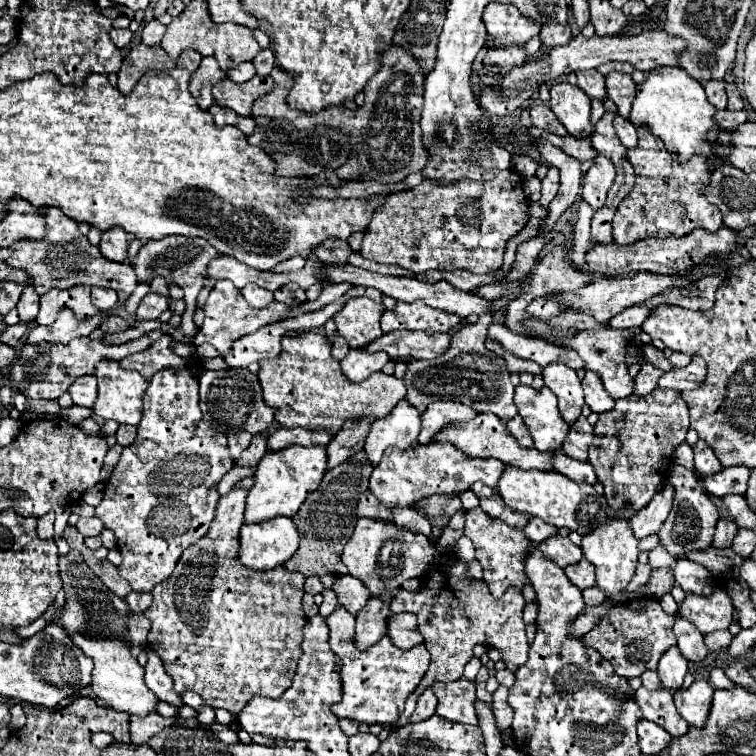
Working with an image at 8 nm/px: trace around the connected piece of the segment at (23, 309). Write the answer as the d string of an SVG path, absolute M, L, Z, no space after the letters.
M26 287L22 291L20 301L18 301L18 307L16 307L20 321L26 323L26 321L34 321L36 319L36 315L38 315L38 299L40 297L36 295L36 291L32 287Z

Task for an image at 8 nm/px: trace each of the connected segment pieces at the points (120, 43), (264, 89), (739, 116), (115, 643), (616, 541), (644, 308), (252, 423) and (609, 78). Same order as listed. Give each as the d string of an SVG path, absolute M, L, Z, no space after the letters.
M112 29L112 31L110 31L110 39L112 39L112 43L114 43L118 49L124 49L124 47L130 45L132 33L130 33L128 29Z
M256 75L242 85L230 79L224 79L214 85L214 101L228 109L234 109L242 117L252 117L252 103L258 97L270 93L272 89L274 89L274 81L270 75L268 77Z
M724 109L724 111L716 111L714 119L718 121L718 125L720 125L722 129L734 129L738 123L742 125L742 123L746 121L746 111L736 111L736 113L732 113L732 111Z
M66 631L68 637L94 661L92 669L92 691L96 697L104 699L112 709L124 711L128 715L140 715L144 717L146 713L156 711L156 695L146 687L144 683L144 667L132 657L130 647L124 643L122 637L100 637L100 635L88 635L88 633L70 633Z
M614 517L592 529L582 537L582 553L596 567L596 585L608 593L622 593L630 583L638 565L638 539L634 537L630 523L622 517Z
M636 305L630 309L624 309L622 313L618 313L616 317L612 317L608 321L608 325L612 329L632 329L632 327L642 327L642 323L648 319L650 315L650 307L648 305Z
M246 367L224 369L224 371L202 371L200 409L202 409L204 421L208 421L214 429L248 431L252 435L266 431L272 425L274 413L276 413L274 407L264 403L258 377L250 373Z
M612 71L606 75L606 93L608 99L612 99L618 107L618 113L622 117L630 115L630 105L634 101L634 93L636 93L636 85L632 81L630 75Z

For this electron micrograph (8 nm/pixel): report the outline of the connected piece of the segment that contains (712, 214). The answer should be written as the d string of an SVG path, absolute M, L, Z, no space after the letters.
M638 127L638 147L628 151L628 161L636 171L636 183L614 215L614 243L628 245L648 237L684 237L696 229L716 231L722 227L722 213L702 195L712 175L704 157L692 157L682 163L672 157L660 137L654 137L646 127Z

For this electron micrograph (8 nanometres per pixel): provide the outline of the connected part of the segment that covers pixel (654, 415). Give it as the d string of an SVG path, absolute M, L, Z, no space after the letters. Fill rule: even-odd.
M656 387L646 397L630 395L620 399L616 401L614 411L600 415L594 425L588 461L594 467L598 481L604 485L606 501L614 511L626 507L638 511L650 503L664 479L658 469L670 469L674 449L686 439L688 429L688 409L682 395L662 387Z

